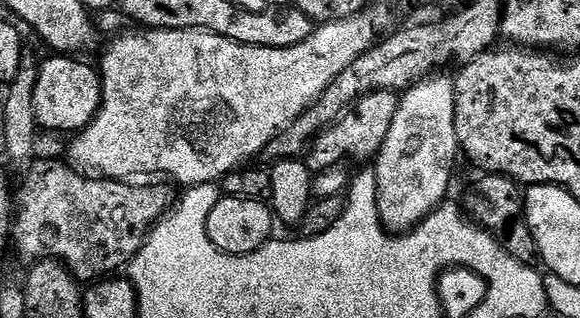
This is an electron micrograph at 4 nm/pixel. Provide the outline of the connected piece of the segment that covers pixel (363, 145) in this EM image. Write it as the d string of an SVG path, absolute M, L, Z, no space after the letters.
M381 89L364 95L340 120L314 138L305 158L311 174L317 175L325 169L346 163L342 161L366 161L369 157L370 160L377 158L378 152L384 147L384 139L388 139L392 119L396 119L399 100L399 94L392 89Z

